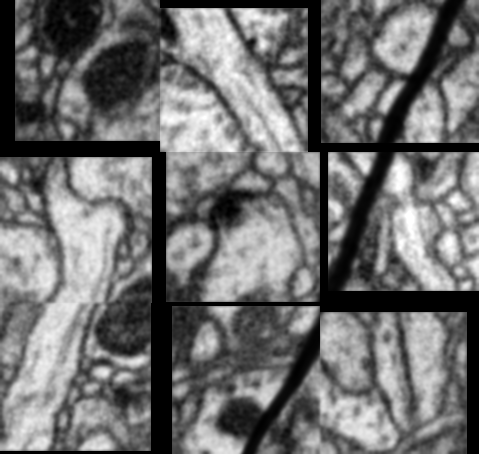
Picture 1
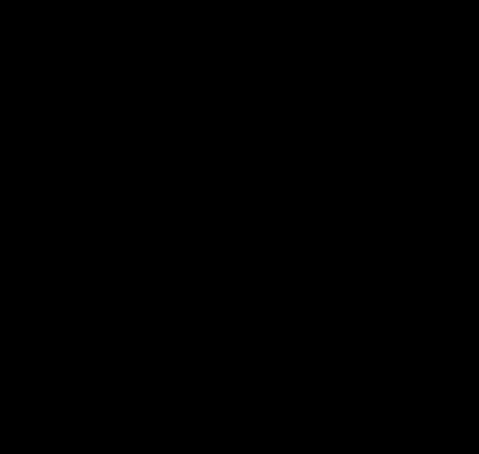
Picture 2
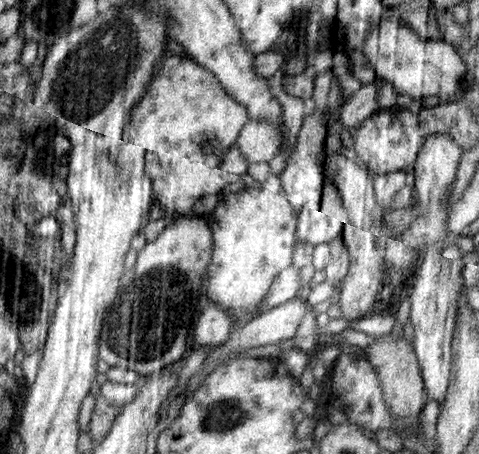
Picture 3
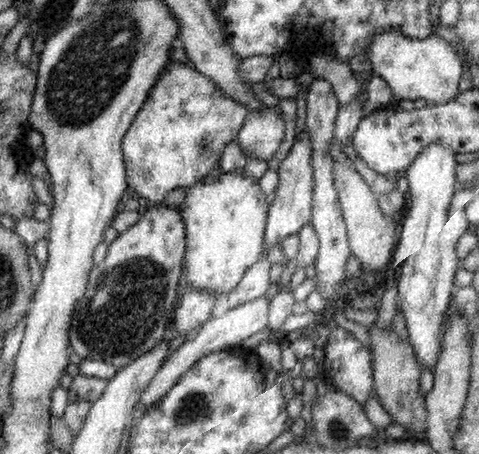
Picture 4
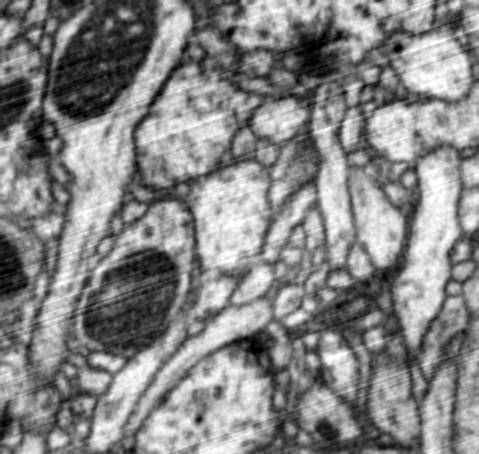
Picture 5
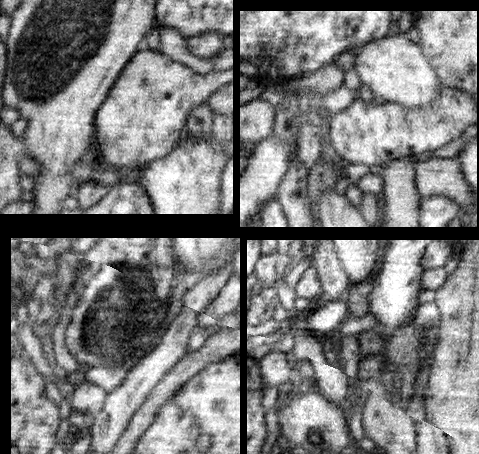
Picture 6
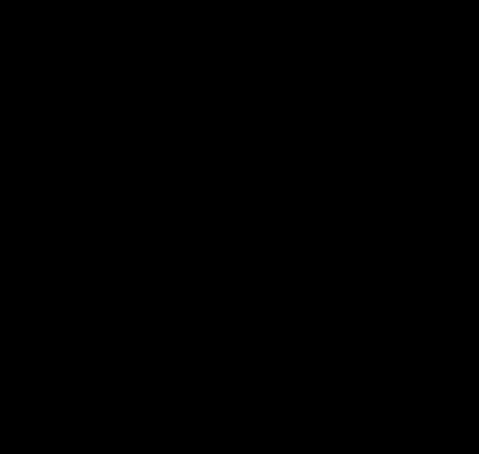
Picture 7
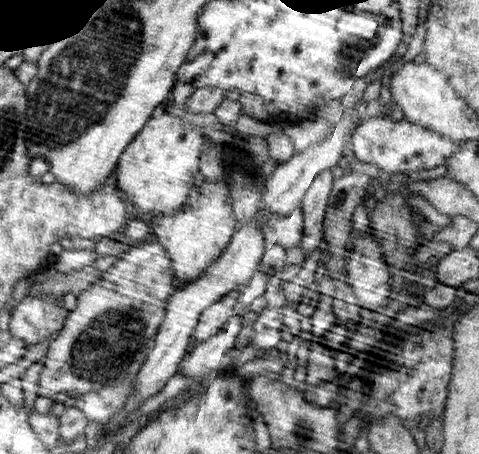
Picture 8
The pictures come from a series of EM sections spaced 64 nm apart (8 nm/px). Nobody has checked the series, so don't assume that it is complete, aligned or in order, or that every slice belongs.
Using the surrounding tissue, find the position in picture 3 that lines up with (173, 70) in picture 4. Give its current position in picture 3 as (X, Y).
(178, 67)

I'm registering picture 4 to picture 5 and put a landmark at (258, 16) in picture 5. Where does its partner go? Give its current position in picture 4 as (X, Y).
(250, 23)

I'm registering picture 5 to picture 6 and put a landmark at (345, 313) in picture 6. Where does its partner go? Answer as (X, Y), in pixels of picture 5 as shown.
(371, 307)

